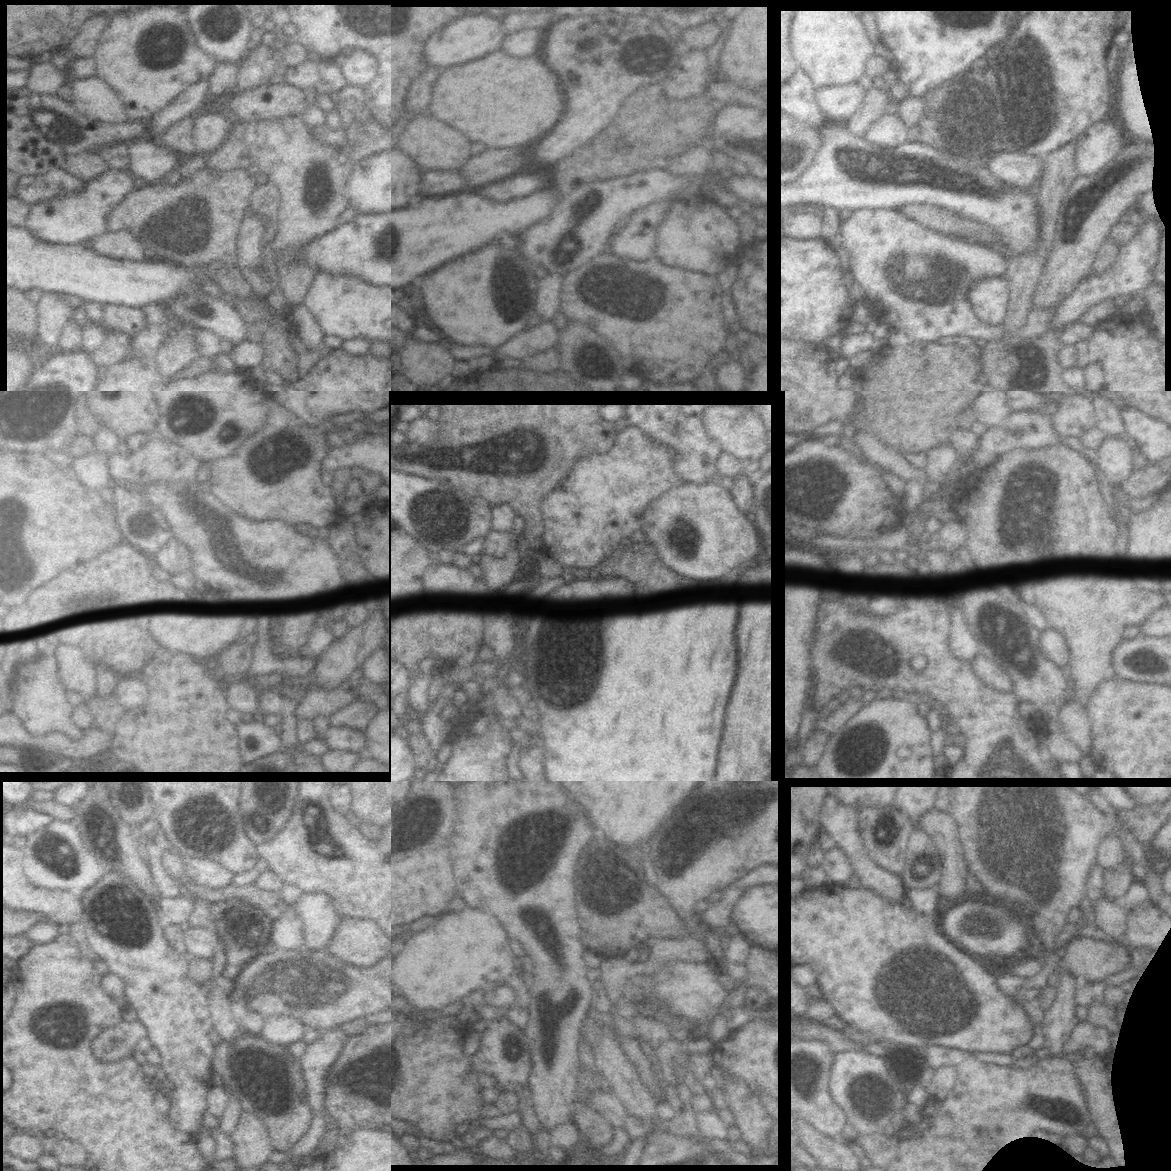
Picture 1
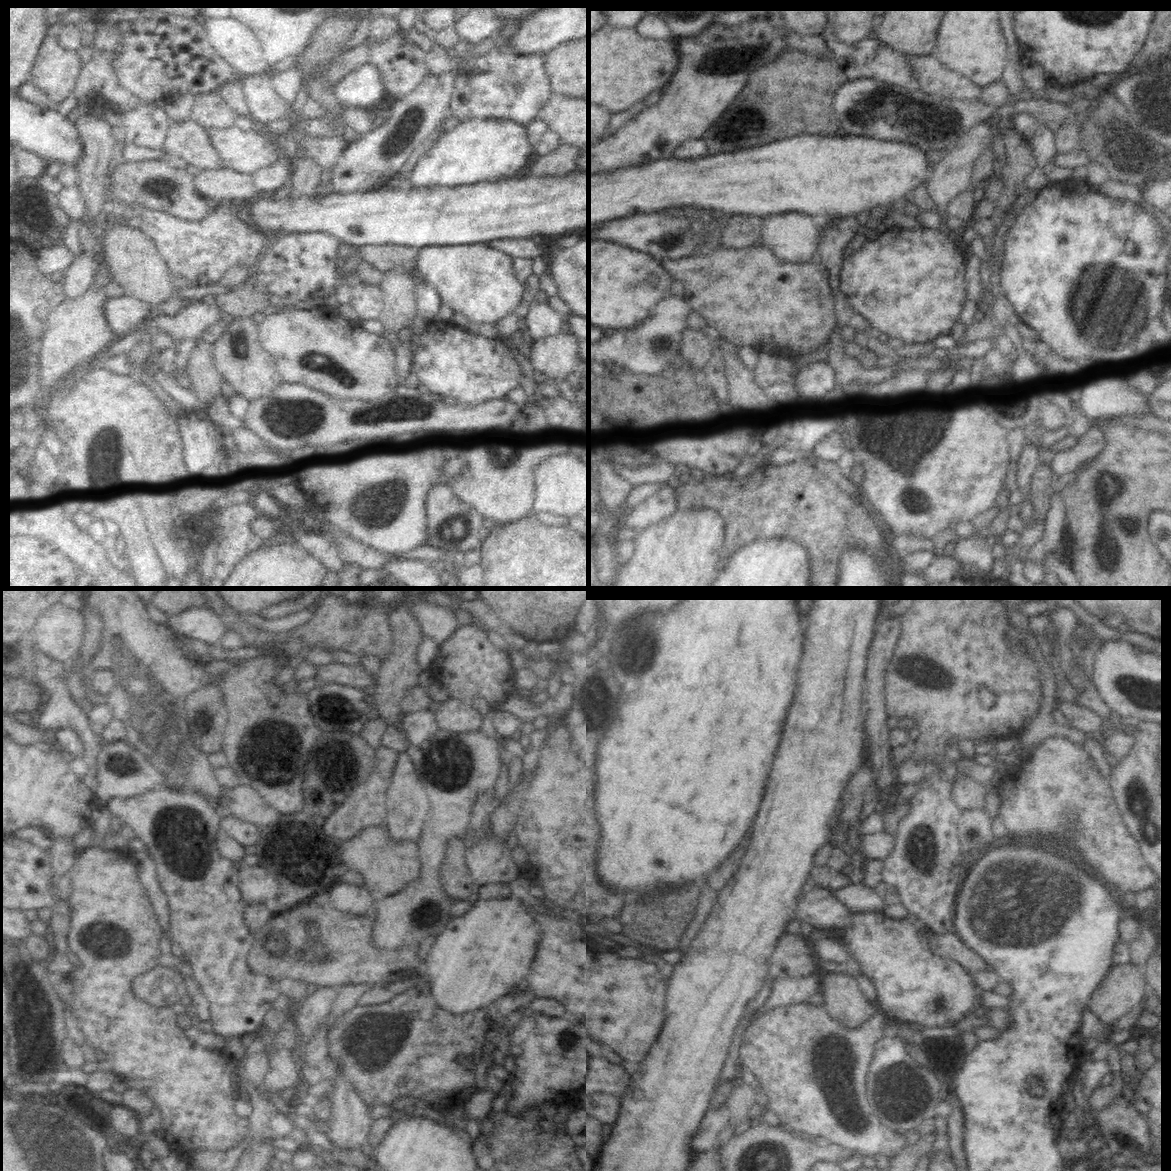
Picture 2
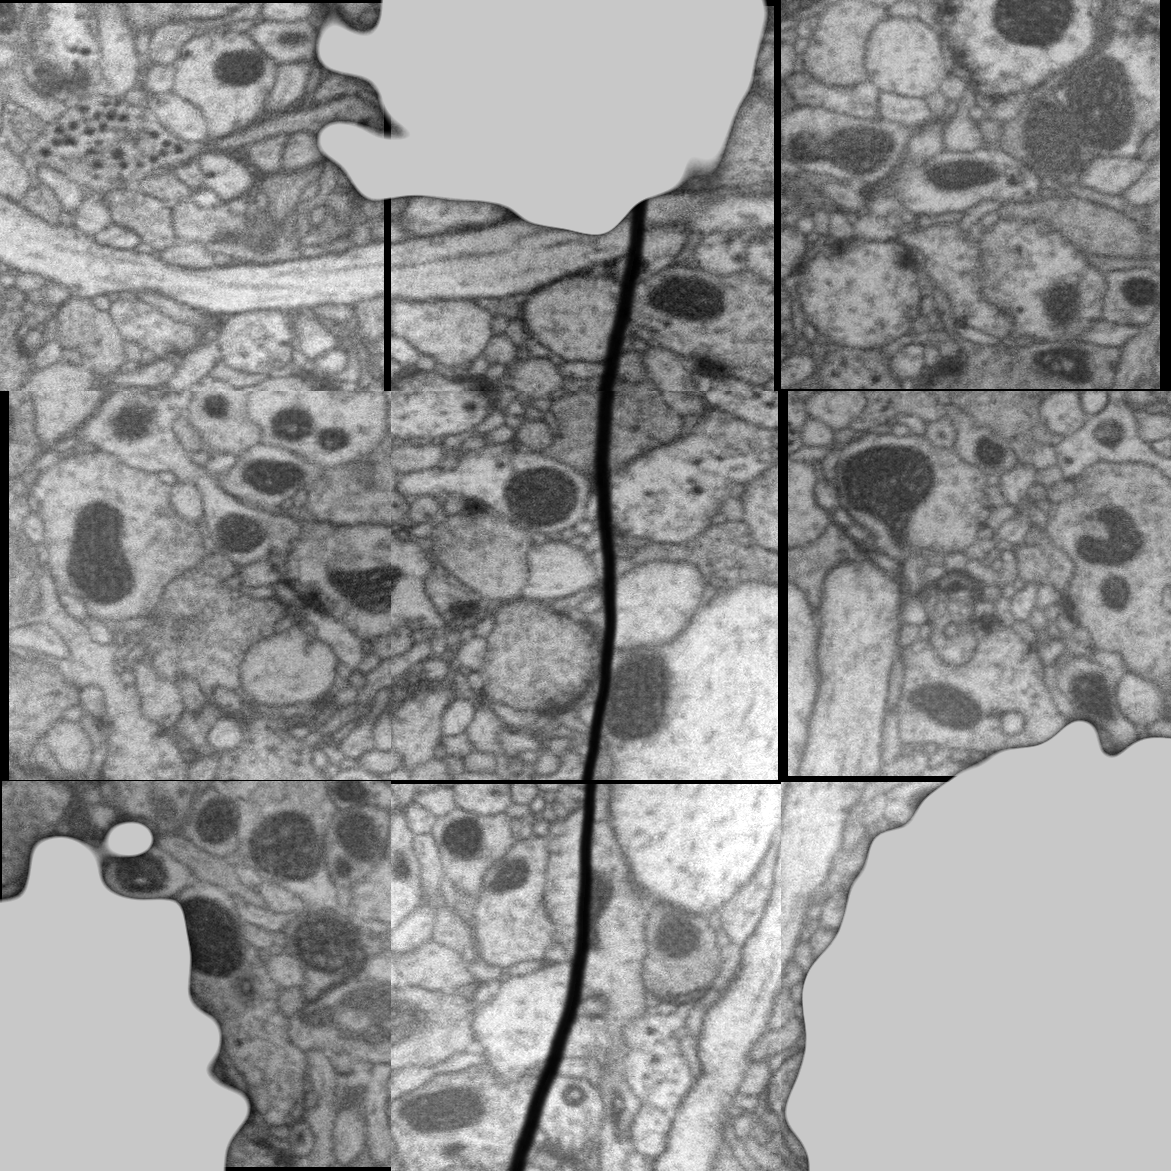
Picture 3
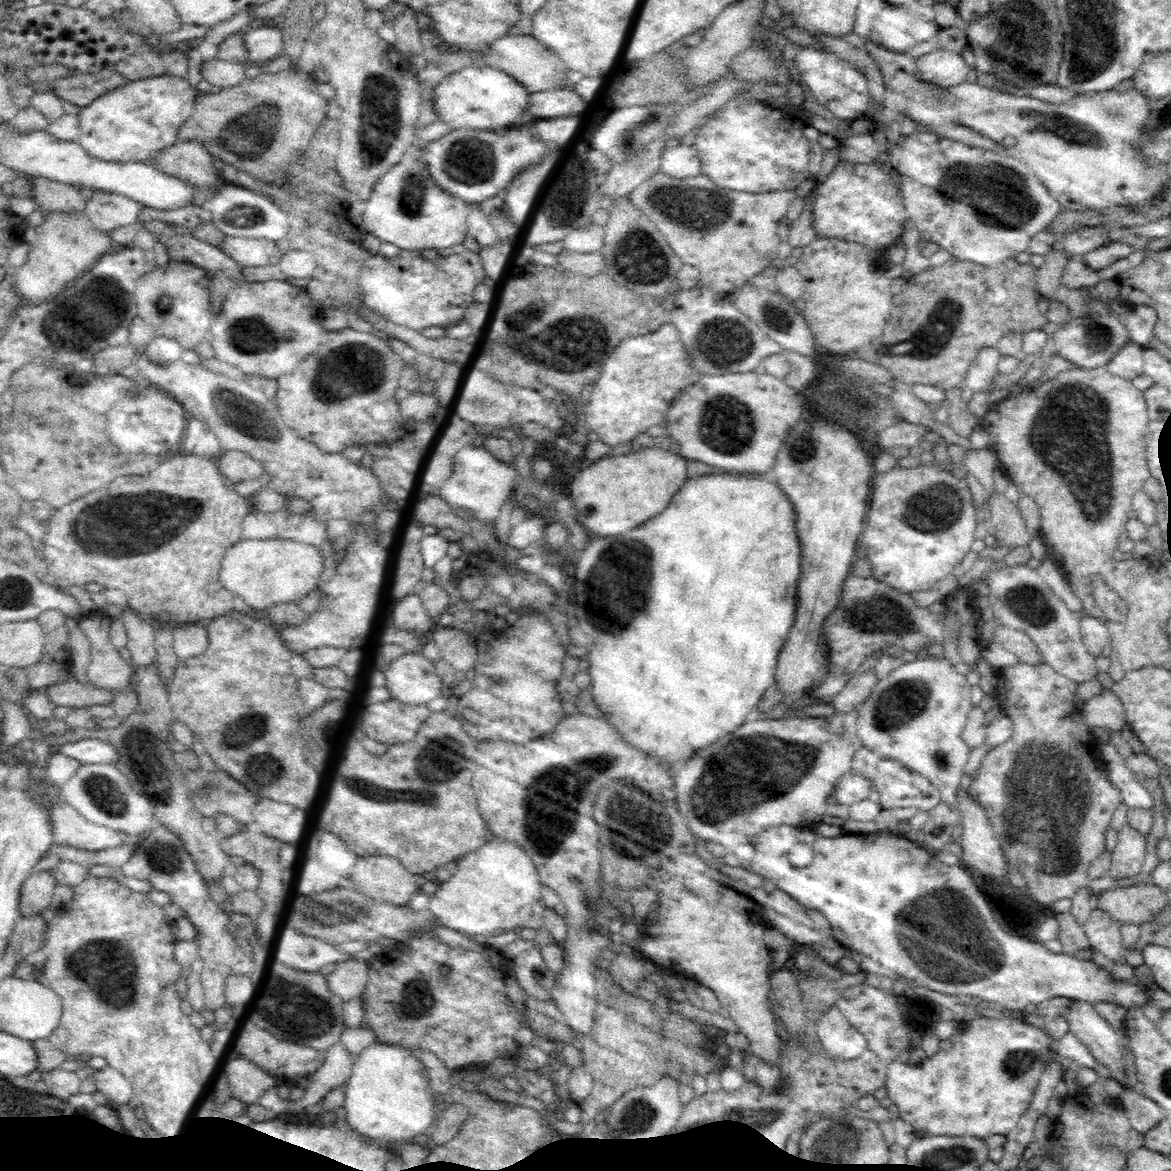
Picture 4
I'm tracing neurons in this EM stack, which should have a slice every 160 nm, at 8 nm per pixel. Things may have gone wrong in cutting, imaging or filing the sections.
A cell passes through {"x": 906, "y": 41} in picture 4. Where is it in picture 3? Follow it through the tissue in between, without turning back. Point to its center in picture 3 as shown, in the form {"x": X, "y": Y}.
{"x": 910, "y": 111}

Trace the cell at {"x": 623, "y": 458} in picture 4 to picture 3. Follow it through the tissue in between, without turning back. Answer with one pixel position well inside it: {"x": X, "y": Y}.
{"x": 653, "y": 603}

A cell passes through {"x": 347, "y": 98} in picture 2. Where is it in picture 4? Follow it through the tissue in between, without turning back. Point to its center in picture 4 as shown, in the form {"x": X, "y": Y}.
{"x": 263, "y": 44}

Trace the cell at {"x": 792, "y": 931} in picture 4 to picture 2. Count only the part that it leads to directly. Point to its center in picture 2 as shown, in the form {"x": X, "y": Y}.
{"x": 842, "y": 997}

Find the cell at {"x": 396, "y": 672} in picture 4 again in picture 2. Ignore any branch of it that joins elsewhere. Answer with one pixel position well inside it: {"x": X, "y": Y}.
{"x": 453, "y": 716}

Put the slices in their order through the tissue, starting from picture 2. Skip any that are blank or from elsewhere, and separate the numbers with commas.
2, 3, 1, 4

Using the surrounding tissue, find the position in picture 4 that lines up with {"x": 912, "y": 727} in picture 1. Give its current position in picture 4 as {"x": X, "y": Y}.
{"x": 946, "y": 699}

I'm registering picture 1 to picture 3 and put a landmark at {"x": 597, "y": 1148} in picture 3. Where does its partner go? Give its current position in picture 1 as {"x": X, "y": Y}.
{"x": 535, "y": 1115}

